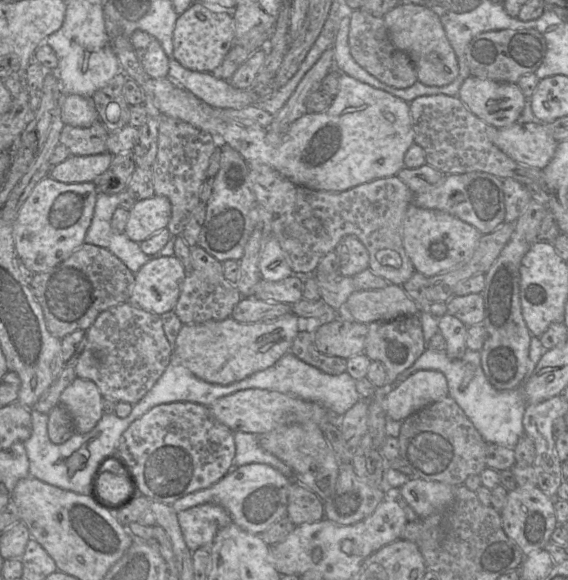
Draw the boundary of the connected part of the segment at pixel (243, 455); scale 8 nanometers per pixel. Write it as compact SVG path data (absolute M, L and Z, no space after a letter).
M240 431L233 433L236 448L233 468L251 463L267 464L288 479L293 480L294 472L292 469L276 456L264 450L259 445L258 435Z

